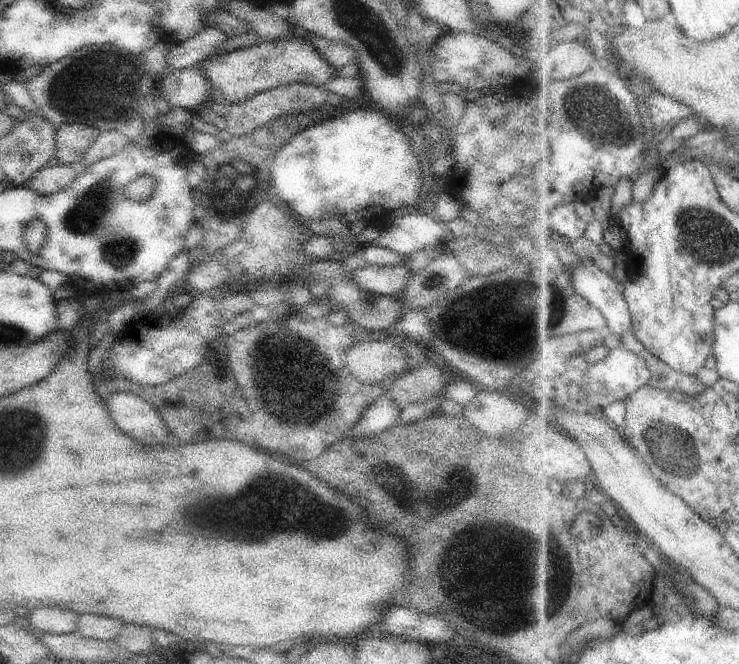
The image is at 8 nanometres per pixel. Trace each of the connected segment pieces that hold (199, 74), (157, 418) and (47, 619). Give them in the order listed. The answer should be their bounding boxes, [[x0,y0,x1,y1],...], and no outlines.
[[157,66,215,114],[107,392,176,444],[30,606,79,635]]

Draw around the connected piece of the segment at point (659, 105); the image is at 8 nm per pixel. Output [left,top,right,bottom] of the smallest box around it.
[645,92,697,134]

